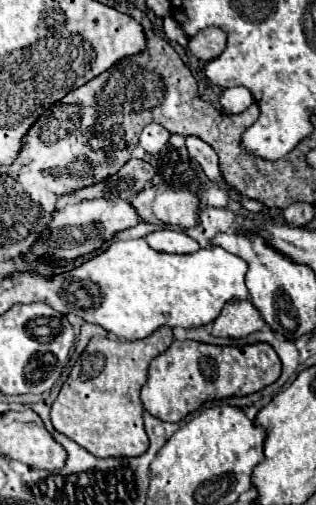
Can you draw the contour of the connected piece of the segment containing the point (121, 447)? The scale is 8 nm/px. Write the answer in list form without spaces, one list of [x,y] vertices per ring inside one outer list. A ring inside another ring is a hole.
[[[159,328],[149,338],[135,342],[93,338],[71,368],[67,382],[53,402],[53,428],[97,458],[133,458],[145,454],[149,438],[143,430],[139,390],[147,382],[149,362],[163,354],[171,342],[173,334],[169,328]]]

